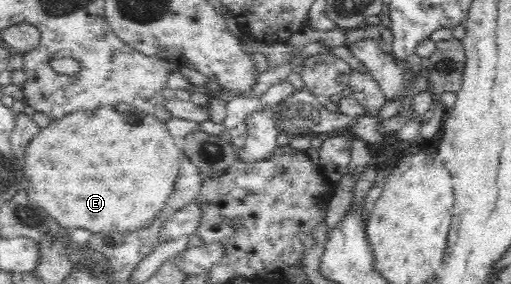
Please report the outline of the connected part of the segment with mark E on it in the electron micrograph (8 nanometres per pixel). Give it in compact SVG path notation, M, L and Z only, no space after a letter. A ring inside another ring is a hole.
M128 103L105 105L99 109L91 109L91 111L75 111L71 115L65 115L63 119L51 120L49 125L41 128L40 132L29 142L24 155L23 188L30 200L42 207L48 215L53 217L54 221L57 221L65 229L87 229L92 234L101 232L135 233L139 229L152 225L152 222L161 216L167 199L171 197L171 193L175 189L182 151L175 146L173 138L165 127L165 123L159 121L154 115L144 113Z

